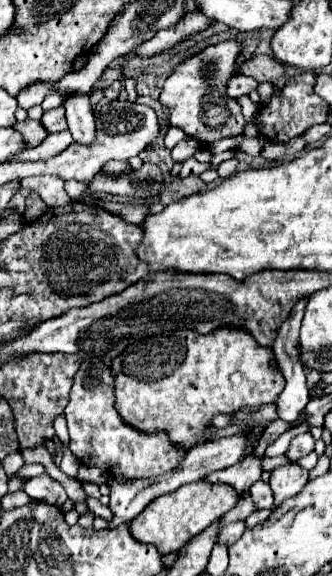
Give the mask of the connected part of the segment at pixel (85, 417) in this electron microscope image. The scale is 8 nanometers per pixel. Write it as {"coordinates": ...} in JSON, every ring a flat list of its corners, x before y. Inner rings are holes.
{"coordinates":[[83,362,65,408,65,420,71,436,71,452,85,464,97,466,109,474,125,474,125,478,149,478,175,470,185,452,173,446,165,434,145,434,127,426,113,406,113,376,103,362]]}

